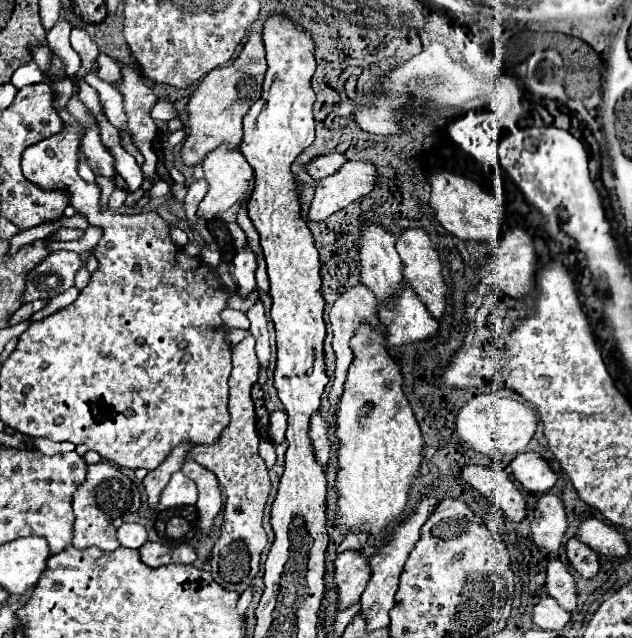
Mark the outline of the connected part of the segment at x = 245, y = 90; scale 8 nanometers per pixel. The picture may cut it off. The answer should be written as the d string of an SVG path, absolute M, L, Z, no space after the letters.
M256 31L250 33L242 53L228 67L212 69L192 93L188 101L190 111L190 133L182 145L182 159L186 165L200 165L204 157L218 145L240 145L242 141L242 117L248 113L252 103L258 101L262 93L262 79L266 73L264 43L256 41Z

